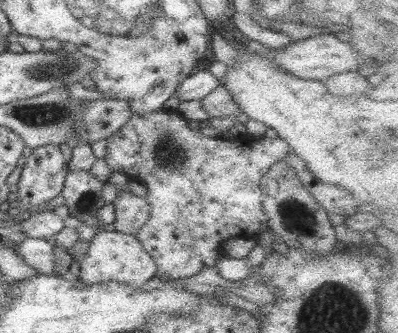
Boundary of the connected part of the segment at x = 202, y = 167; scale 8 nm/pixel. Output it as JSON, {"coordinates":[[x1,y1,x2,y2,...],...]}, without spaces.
{"coordinates":[[173,110,133,114,118,132,107,138,107,142,104,159,108,166,113,171,124,172,130,179,143,183,148,189,148,196,145,199,150,204,150,219,146,220,146,225,136,233,135,237,158,265,155,276,163,281,178,282,180,278,190,278,202,272,204,268,215,267,224,256,222,250,224,241,232,237,256,237,260,230,269,230,268,217,263,209,263,192,256,184,256,166,258,166,258,182,260,182,260,178,268,172,272,164,286,161,286,164,294,169,302,185,327,213,348,217,356,214,356,209,360,205,344,188,322,182,316,176,316,168,300,158,286,140,280,137,271,139,248,135,236,140,208,137,198,129,189,128,188,120]]}

